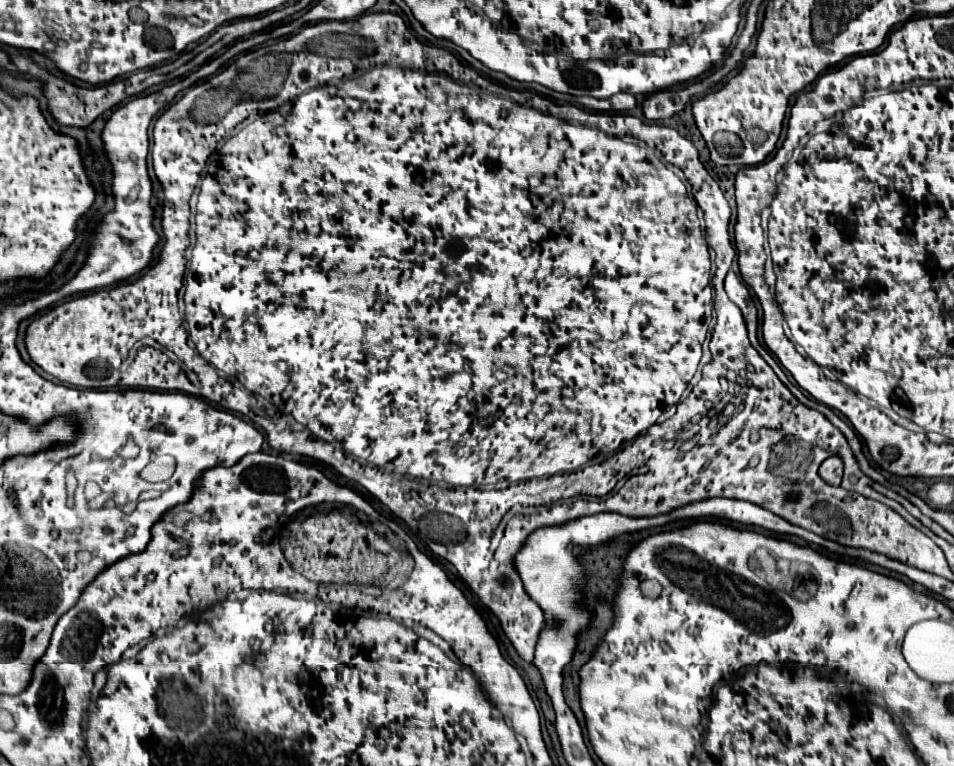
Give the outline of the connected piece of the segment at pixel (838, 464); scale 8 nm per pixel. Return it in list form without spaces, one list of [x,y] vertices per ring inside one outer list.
[[[829,456],[821,468],[819,468],[819,476],[831,484],[831,486],[839,486],[841,484],[841,476],[843,476],[843,462],[837,456]]]

